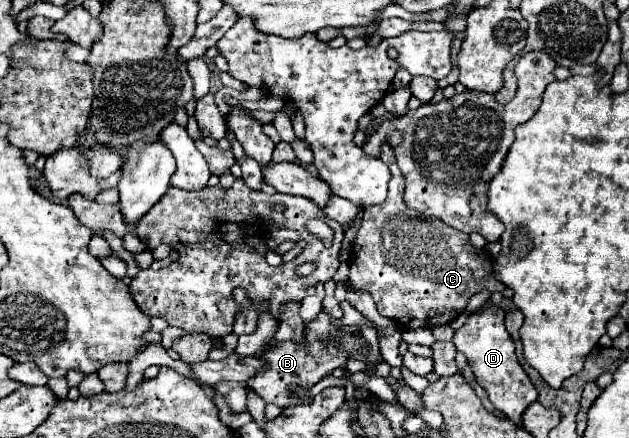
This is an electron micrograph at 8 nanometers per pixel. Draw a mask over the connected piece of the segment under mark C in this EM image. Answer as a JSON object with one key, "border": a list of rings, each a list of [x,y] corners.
{"border":[[[383,146],[381,160],[391,170],[389,194],[379,206],[363,210],[363,224],[349,250],[349,284],[353,292],[369,292],[377,304],[377,312],[393,318],[407,330],[453,322],[465,310],[469,298],[483,288],[503,292],[505,284],[495,278],[493,258],[487,250],[475,248],[465,232],[443,224],[439,218],[423,216],[405,206],[405,178],[391,146]]]}

